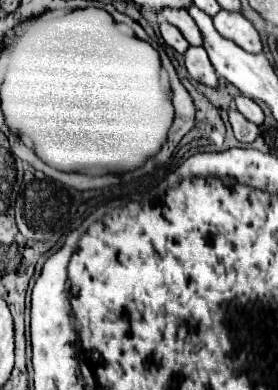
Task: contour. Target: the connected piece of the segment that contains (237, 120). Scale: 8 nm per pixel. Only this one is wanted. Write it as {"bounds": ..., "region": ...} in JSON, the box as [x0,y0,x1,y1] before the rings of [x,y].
{"bounds":[230,109,260,145],"region":[[[236,109],[230,111],[230,123],[234,129],[234,137],[244,145],[254,143],[256,137],[260,135],[260,129],[256,125],[252,125],[250,121],[244,121],[244,115],[240,115],[240,111],[236,111]]]}

